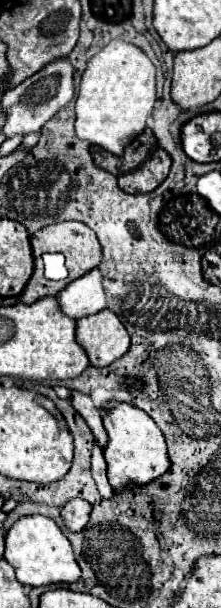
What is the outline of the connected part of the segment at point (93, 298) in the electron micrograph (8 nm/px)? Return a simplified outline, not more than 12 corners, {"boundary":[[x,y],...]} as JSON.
{"boundary":[[100,270],[70,282],[60,310],[82,318],[106,308]]}

